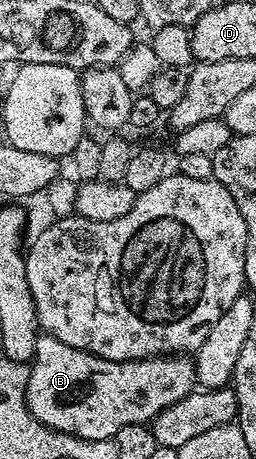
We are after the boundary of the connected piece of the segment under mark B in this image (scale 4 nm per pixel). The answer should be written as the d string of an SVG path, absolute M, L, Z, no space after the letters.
M40 333L35 339L35 352L29 363L27 372L27 410L41 424L45 424L50 430L59 430L62 434L76 434L78 438L85 440L97 440L98 442L106 442L114 439L115 434L121 428L125 428L125 424L147 424L156 415L160 414L169 404L175 404L177 400L181 400L186 394L191 393L195 381L195 363L187 356L160 356L157 358L134 358L128 362L118 362L117 360L105 360L96 354L90 354L84 350L77 348L69 348L69 344L61 344L61 340L57 340L53 336Z

